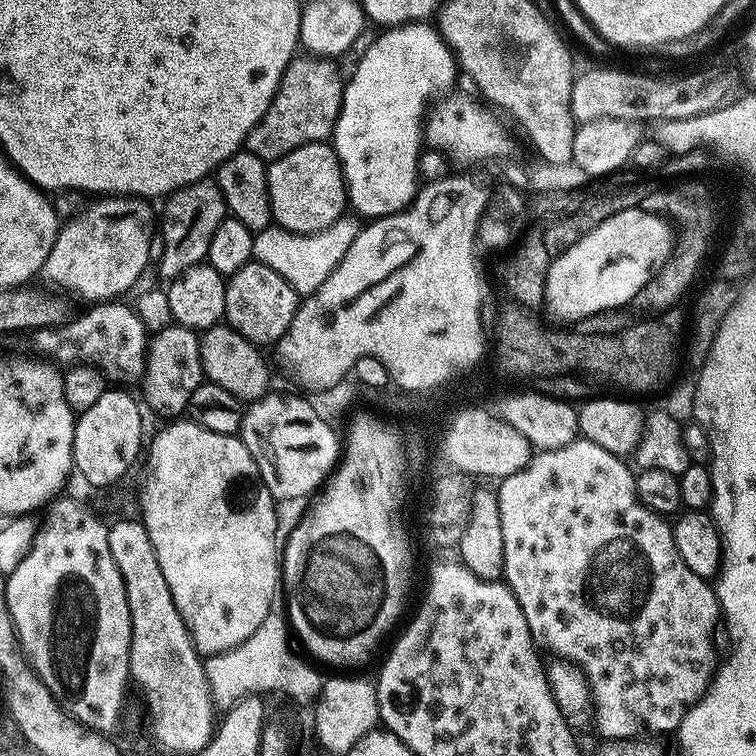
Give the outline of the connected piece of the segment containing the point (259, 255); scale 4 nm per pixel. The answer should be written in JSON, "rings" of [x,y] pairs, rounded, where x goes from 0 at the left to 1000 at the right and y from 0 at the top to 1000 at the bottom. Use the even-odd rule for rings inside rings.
{"rings":[[[456,283],[446,288],[437,299],[419,307],[385,307],[369,299],[348,302],[335,311],[332,343],[347,352],[357,352],[362,362],[378,368],[392,385],[393,393],[411,392],[437,368],[437,362],[458,341],[458,331],[463,331],[463,320],[474,315],[479,300],[478,292],[470,284]]]}

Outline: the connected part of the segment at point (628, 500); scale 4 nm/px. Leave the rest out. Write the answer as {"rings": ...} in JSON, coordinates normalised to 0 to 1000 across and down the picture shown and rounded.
{"rings":[[[765,579],[759,585],[743,590],[738,595],[728,595],[726,598],[714,598],[704,607],[704,612],[693,619],[689,624],[681,624],[673,630],[667,631],[660,636],[659,644],[655,647],[656,663],[659,664],[659,680],[661,681],[661,694],[664,696],[664,728],[667,729],[667,761],[665,766],[669,769],[672,779],[680,784],[683,794],[688,799],[690,812],[696,817],[696,823],[704,835],[704,845],[709,848],[716,858],[726,857],[731,862],[731,869],[739,870],[742,874],[753,878],[761,878],[776,899],[778,914],[780,917],[780,931],[786,938],[788,937],[788,963],[799,972],[800,980],[807,979],[829,979],[832,976],[841,976],[848,972],[851,963],[862,962],[868,968],[889,968],[893,970],[898,964],[899,958],[905,954],[905,947],[911,937],[917,937],[933,919],[937,917],[937,909],[942,905],[942,898],[947,893],[947,881],[950,877],[950,868],[947,869],[947,831],[954,829],[955,825],[955,807],[947,795],[947,786],[943,774],[935,766],[923,759],[918,759],[918,754],[913,754],[913,749],[907,749],[907,743],[902,738],[902,733],[897,733],[897,722],[894,713],[889,705],[890,694],[882,693],[880,684],[872,677],[860,675],[841,655],[841,631],[837,620],[829,619],[825,615],[827,610],[821,604],[807,599],[806,595],[799,595],[796,590],[786,586],[783,582],[774,579]]]}

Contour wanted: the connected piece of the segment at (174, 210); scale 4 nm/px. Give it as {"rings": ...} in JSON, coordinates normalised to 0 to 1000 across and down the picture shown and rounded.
{"rings":[[[271,235],[233,250],[216,270],[217,292],[213,294],[212,302],[209,296],[209,307],[217,313],[217,329],[209,360],[222,365],[221,368],[231,368],[274,340],[283,307],[299,287],[299,276],[294,251],[280,235]]]}

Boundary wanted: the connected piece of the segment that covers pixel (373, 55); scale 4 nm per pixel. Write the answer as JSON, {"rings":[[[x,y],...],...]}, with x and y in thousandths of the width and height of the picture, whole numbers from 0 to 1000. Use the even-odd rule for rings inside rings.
{"rings":[[[546,29],[515,36],[487,65],[481,69],[481,75],[471,85],[471,91],[466,95],[463,104],[455,114],[455,134],[450,142],[450,149],[444,157],[444,171],[439,173],[437,189],[444,198],[444,206],[450,210],[450,218],[455,226],[455,245],[460,249],[460,270],[471,274],[470,279],[481,288],[501,288],[505,286],[521,286],[533,282],[534,276],[550,263],[553,242],[550,243],[550,216],[556,212],[556,190],[558,192],[558,152],[562,149],[561,135],[575,122],[582,122],[586,116],[593,116],[603,106],[606,89],[598,67],[593,63],[586,49],[570,30]]]}

